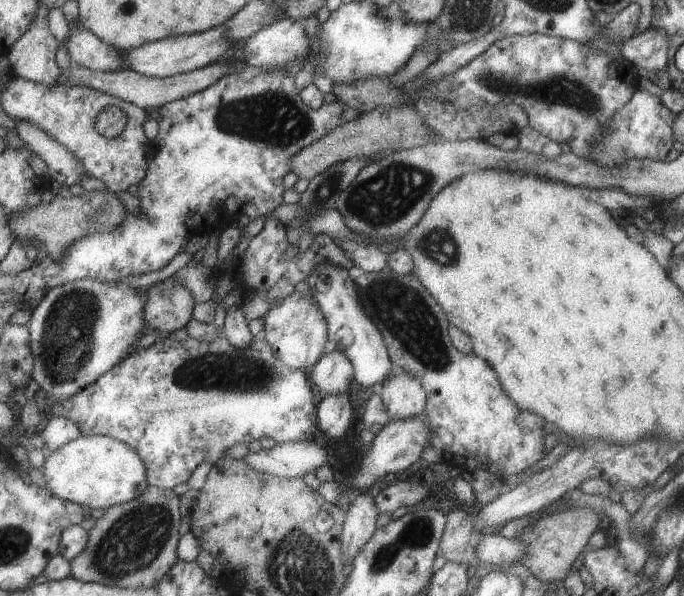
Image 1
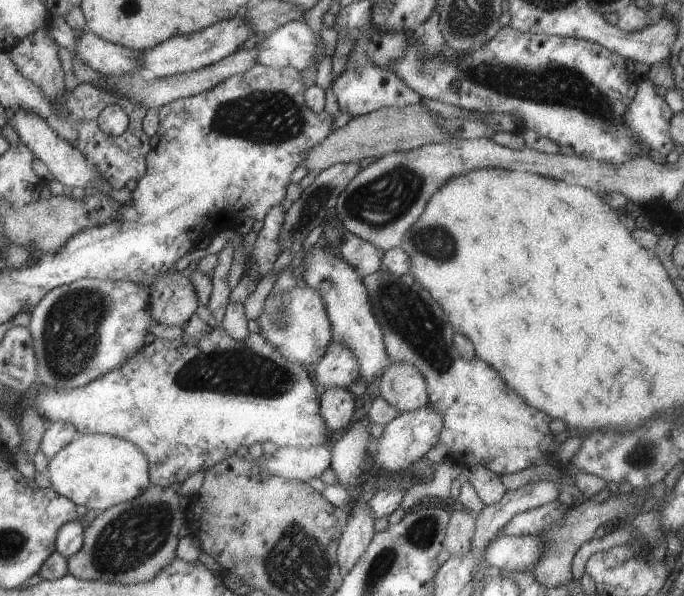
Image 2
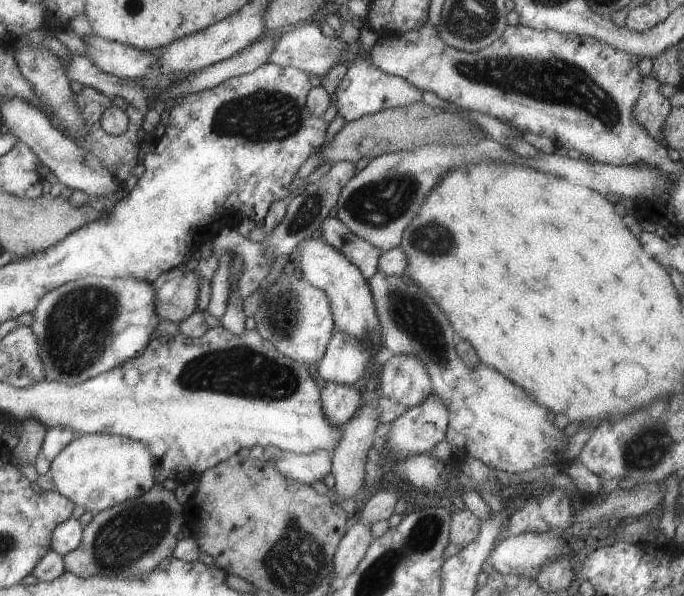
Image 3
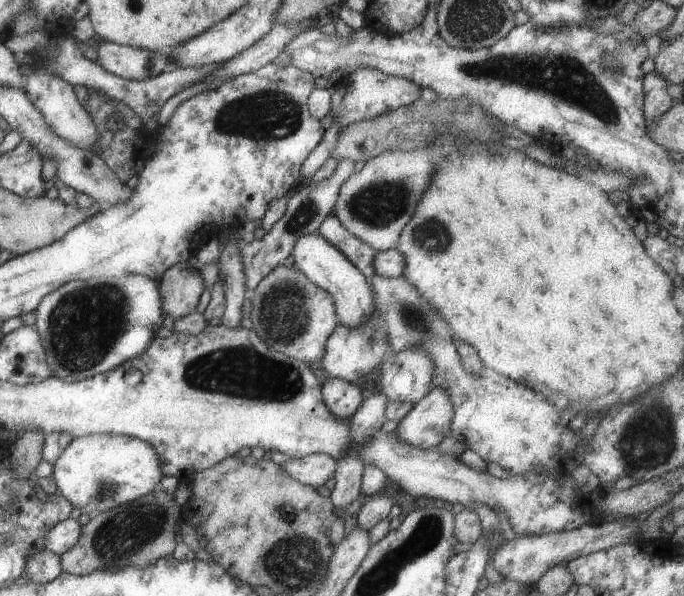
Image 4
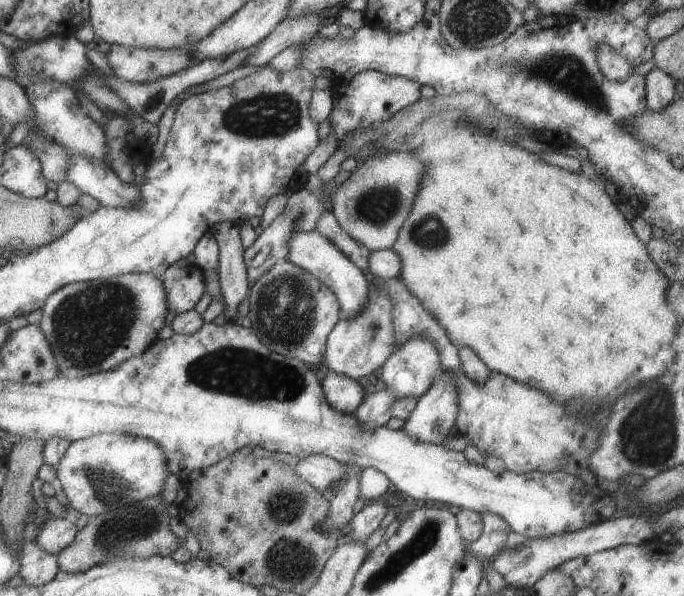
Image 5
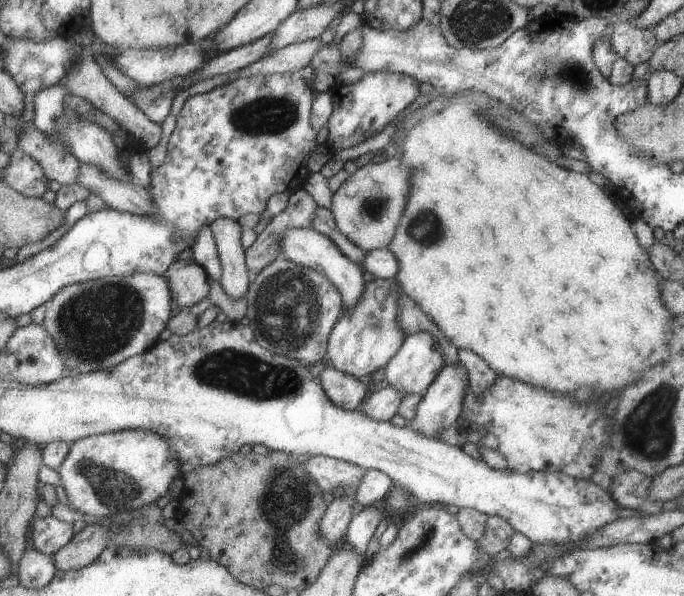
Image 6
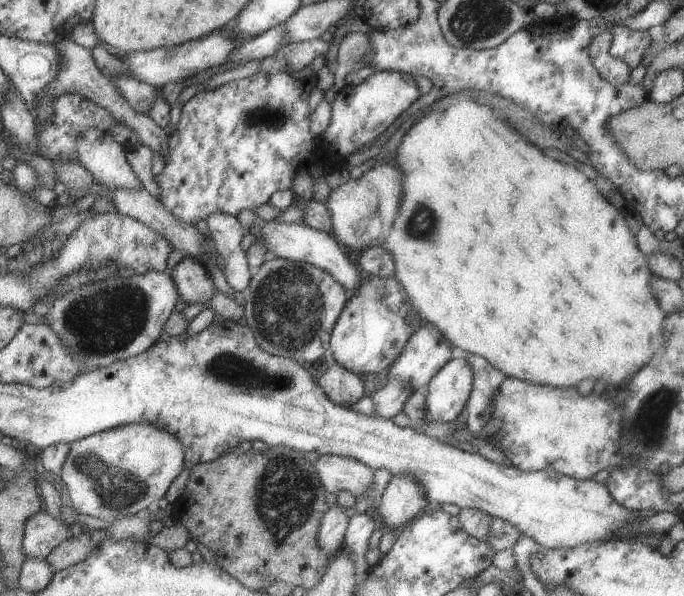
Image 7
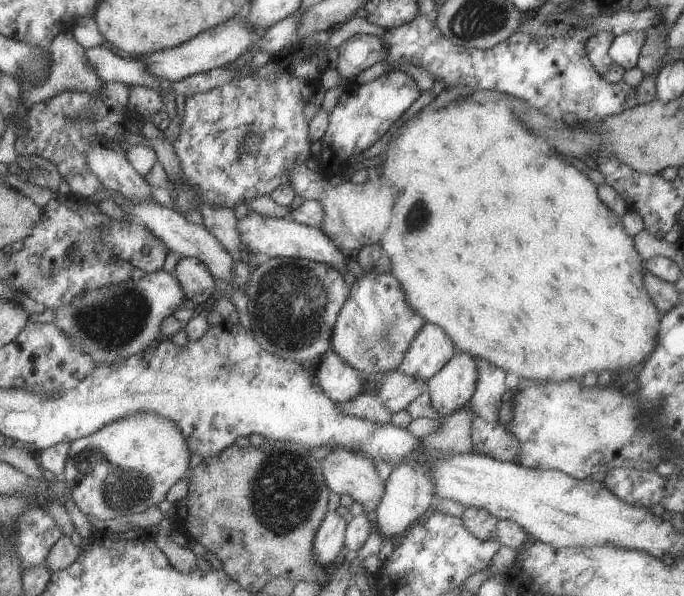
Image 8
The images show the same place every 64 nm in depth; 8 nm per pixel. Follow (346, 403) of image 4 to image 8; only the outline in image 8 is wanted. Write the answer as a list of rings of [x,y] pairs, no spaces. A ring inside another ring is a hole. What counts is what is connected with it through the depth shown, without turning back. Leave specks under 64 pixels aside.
[[[333,347],[328,348],[318,365],[318,384],[335,402],[354,400],[362,392],[362,378],[346,360],[339,356]]]

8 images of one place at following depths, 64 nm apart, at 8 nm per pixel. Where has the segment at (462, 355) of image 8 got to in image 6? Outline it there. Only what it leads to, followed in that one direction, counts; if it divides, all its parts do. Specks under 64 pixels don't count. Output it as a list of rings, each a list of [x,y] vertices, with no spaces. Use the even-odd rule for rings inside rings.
[[[460,364],[446,365],[429,389],[423,394],[422,401],[418,404],[416,417],[409,422],[408,427],[424,437],[440,439],[440,434],[459,422],[463,412],[463,399],[468,388],[466,370]]]

